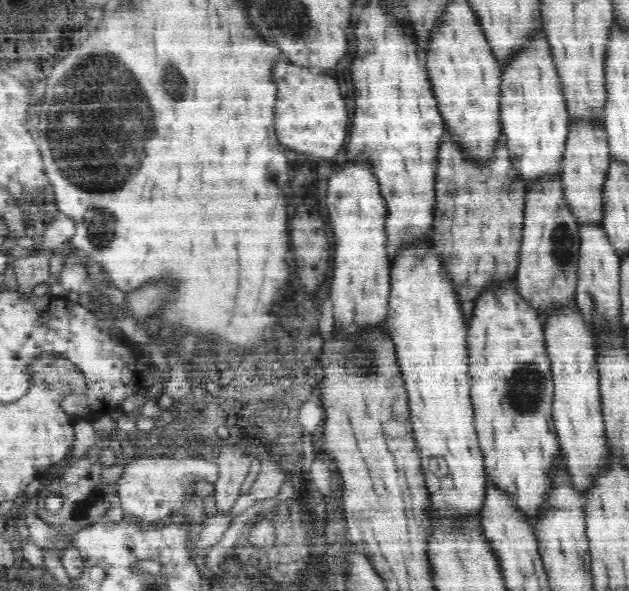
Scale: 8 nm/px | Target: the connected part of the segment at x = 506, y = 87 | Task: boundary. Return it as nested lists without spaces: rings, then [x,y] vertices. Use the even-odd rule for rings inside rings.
[[[546,34],[536,36],[524,52],[504,66],[500,93],[502,134],[509,162],[524,182],[525,192],[532,184],[552,180],[562,171],[563,152],[570,134],[569,114],[561,91],[560,79],[548,48]]]

